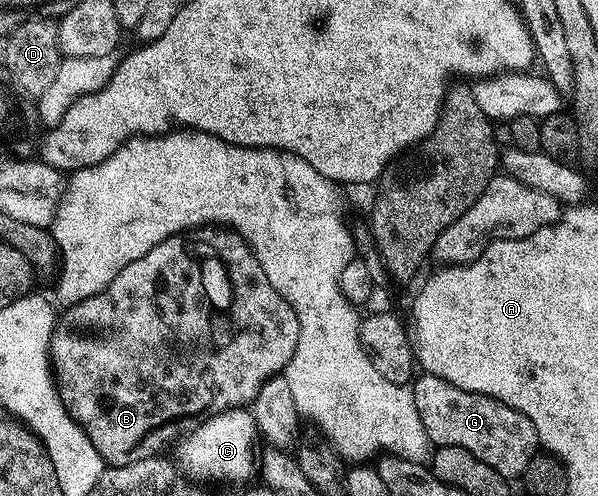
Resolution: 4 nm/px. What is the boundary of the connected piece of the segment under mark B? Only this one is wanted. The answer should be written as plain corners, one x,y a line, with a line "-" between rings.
200,226
178,236
171,236
165,242
153,246
149,254
137,258
137,262
129,262
129,266
125,266
125,270
121,270
121,274
117,274
117,278
113,278
113,282
109,282
105,290
93,294
93,298
85,298
64,307
58,313
51,335
49,357
51,374
65,410
85,430
89,442
103,459
104,465
120,468
150,456
159,456
160,449
169,440
174,441
180,434
188,431
186,416
199,416
195,418
205,421
210,416
228,412
231,408
250,405
257,390
261,390
267,380
272,380
286,369
289,358
293,358
293,350
297,350
298,337
299,323
293,306
289,306
289,302
285,302
285,298
281,298
281,294
273,290
273,282
265,278
265,270
261,270
261,262
257,262
251,247
226,227

